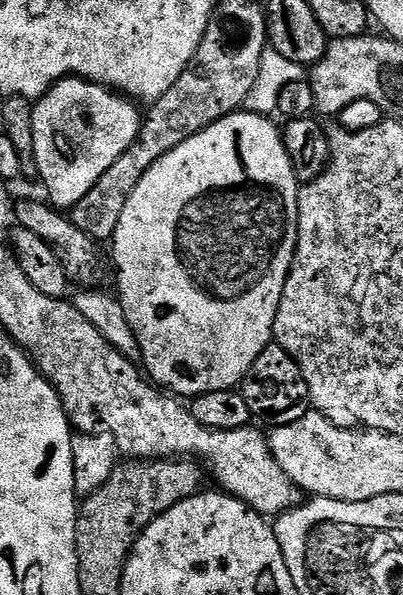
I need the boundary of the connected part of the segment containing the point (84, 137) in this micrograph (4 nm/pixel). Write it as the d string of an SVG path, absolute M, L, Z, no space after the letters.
M62 80L50 89L44 98L36 99L33 115L33 157L32 165L37 165L41 173L40 185L44 193L51 199L52 205L58 208L77 206L85 197L92 195L97 188L97 181L105 175L107 168L123 156L136 142L141 134L143 114L137 109L133 114L81 114L81 110L89 110L93 106L93 98L85 98L85 81L77 80L69 90L70 83Z

